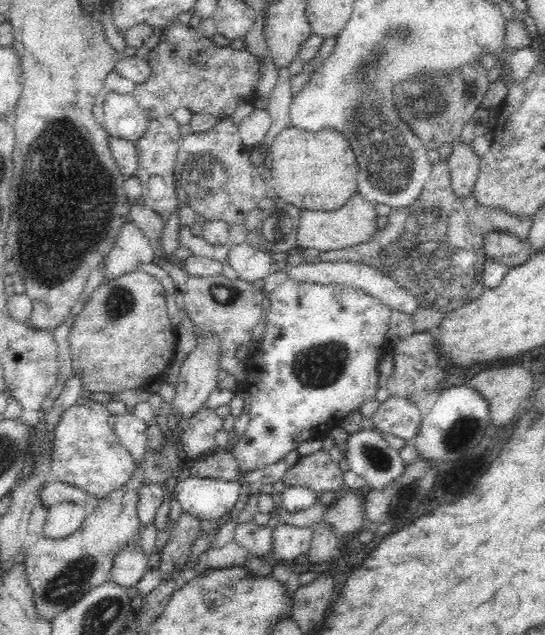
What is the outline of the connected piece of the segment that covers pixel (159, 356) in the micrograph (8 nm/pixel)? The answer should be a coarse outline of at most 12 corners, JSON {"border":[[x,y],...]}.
{"border":[[154,275],[101,281],[67,336],[84,391],[146,390],[178,330]]}

